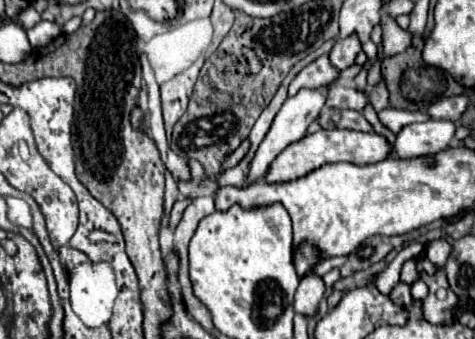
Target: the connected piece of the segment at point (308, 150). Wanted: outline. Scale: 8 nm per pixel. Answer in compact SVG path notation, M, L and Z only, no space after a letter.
M318 130L314 134L304 136L302 140L290 144L286 150L278 154L278 158L272 162L266 182L290 182L296 178L306 176L308 172L324 166L324 164L336 164L336 162L352 162L352 164L374 164L380 160L386 160L394 152L394 146L380 134L364 134L356 130Z

